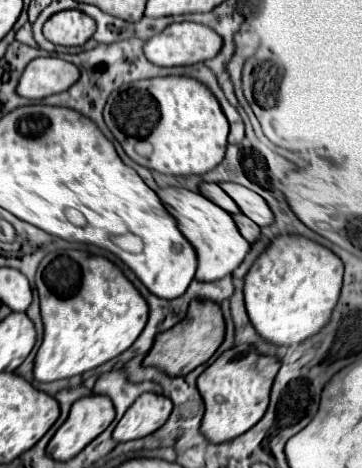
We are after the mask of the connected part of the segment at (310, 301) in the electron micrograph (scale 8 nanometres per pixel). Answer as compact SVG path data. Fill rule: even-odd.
M279 235L255 259L243 281L247 315L257 333L275 345L295 345L329 321L341 291L343 261L307 237Z

